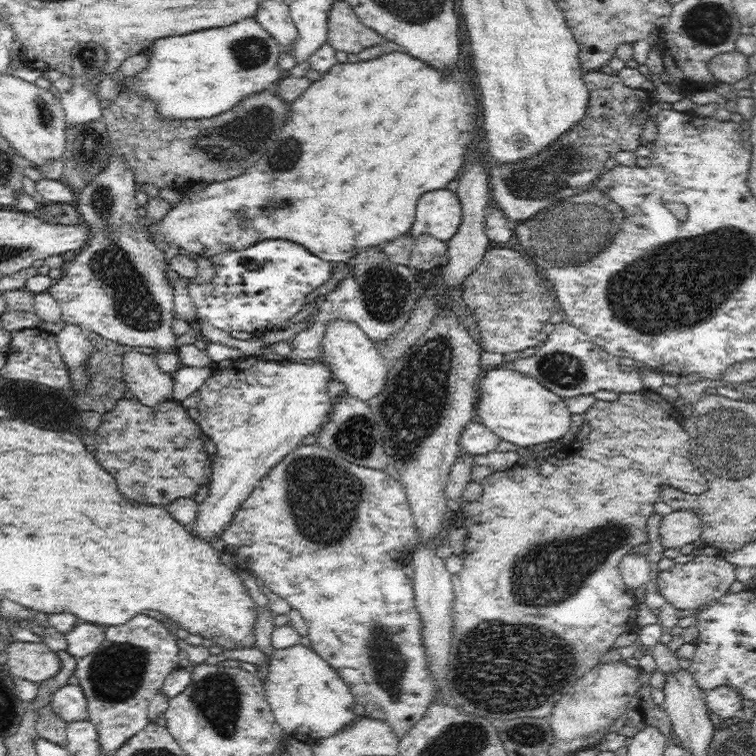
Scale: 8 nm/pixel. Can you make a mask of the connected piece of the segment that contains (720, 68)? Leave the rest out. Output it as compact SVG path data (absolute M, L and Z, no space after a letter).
M736 50L712 58L707 67L722 83L734 84L748 76L748 58Z

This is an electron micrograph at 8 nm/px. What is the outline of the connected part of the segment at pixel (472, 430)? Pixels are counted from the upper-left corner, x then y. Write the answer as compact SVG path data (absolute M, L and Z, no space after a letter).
M474 419L464 428L460 436L460 448L464 452L472 454L488 454L498 448L501 438L494 434L479 419Z

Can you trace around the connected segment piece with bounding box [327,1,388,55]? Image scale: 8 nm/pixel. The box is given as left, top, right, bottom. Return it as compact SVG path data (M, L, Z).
M336 1L329 13L327 42L336 50L358 54L388 40L360 22L348 2Z

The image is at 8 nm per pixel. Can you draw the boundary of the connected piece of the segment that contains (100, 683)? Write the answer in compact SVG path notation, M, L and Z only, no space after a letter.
M138 614L126 624L107 626L102 644L94 651L77 659L75 676L87 700L89 720L96 725L102 752L112 754L122 748L137 732L144 730L149 723L148 707L150 701L161 691L161 686L170 672L179 668L176 645L181 633L170 632L166 622L160 622L146 614Z

